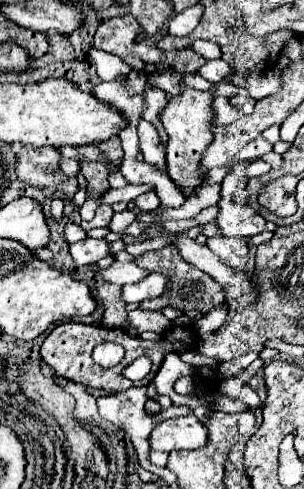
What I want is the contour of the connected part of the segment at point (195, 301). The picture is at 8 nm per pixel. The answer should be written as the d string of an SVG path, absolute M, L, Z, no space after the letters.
M170 246L170 248L164 248L160 252L146 252L142 254L138 260L136 260L138 266L150 270L150 272L162 272L170 278L170 286L166 290L166 294L162 294L162 298L156 298L156 300L148 300L148 302L142 302L140 308L142 310L160 310L168 304L172 304L174 308L182 310L182 312L190 312L190 310L198 310L198 312L208 312L210 308L218 308L224 304L224 298L222 298L222 288L218 286L218 282L214 282L206 272L194 268L192 264L188 264L180 252Z

